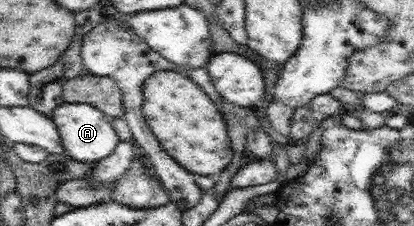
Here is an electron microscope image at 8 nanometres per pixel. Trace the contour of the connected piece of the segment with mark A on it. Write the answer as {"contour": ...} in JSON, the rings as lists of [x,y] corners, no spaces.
{"contour":[[[64,102],[55,108],[51,117],[57,126],[64,154],[73,160],[82,163],[98,162],[107,158],[120,144],[113,126],[111,126],[111,119],[92,104]]]}

